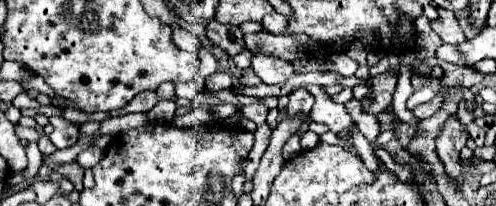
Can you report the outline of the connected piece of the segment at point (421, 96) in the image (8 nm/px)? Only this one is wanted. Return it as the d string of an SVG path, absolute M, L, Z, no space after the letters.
M418 90L418 92L414 92L414 94L408 98L408 108L412 110L414 106L424 104L424 102L430 102L432 98L434 98L434 90Z

